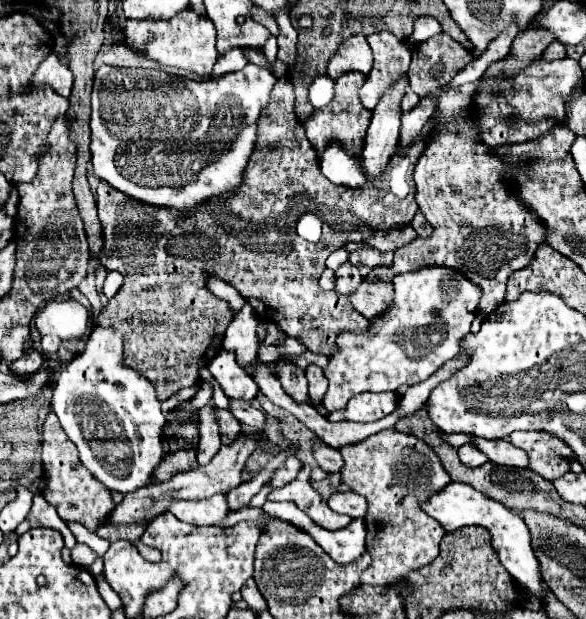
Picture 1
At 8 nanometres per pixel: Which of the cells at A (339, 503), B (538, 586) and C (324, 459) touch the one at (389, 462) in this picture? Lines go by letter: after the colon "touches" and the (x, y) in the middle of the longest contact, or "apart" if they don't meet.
A: touches (364, 499)
B: touches (428, 512)
C: touches (342, 459)

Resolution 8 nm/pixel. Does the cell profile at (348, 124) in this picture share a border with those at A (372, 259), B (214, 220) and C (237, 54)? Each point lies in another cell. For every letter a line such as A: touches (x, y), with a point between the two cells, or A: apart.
A: apart
B: touches (309, 141)
C: apart

